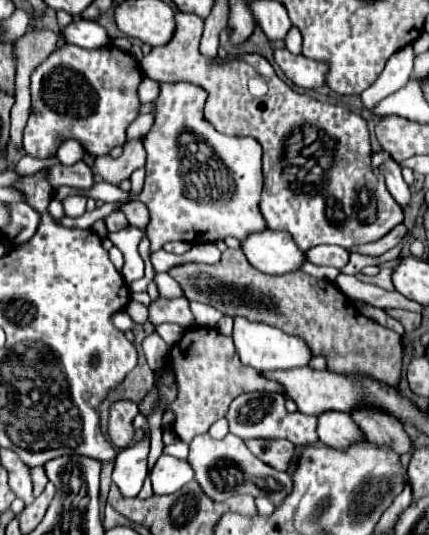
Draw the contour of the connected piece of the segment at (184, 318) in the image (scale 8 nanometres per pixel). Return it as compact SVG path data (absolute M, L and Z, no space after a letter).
M160 298L158 302L154 302L150 306L150 320L152 322L176 322L180 326L188 326L192 322L192 312L188 308L188 300L186 298L176 298L176 300L166 300Z

